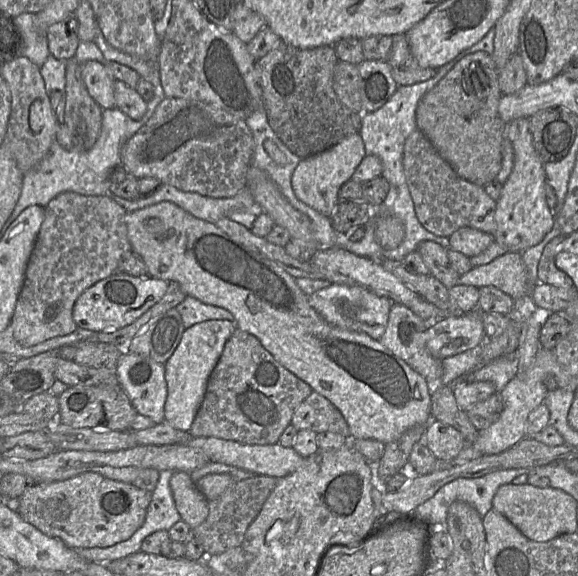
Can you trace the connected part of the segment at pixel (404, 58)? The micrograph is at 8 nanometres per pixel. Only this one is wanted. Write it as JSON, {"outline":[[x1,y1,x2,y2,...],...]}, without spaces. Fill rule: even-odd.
{"outline":[[406,34,393,37,393,45,386,62,398,86,412,85,432,78,437,69,422,68,413,57]]}

